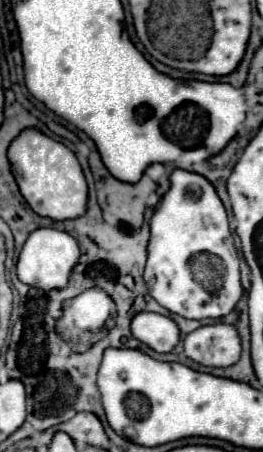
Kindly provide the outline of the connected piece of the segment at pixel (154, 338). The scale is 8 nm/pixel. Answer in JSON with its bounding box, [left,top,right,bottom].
[131,312,181,352]

